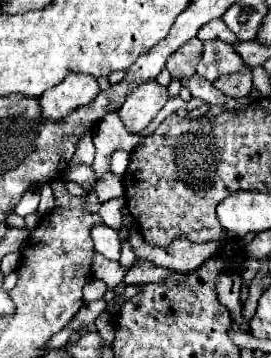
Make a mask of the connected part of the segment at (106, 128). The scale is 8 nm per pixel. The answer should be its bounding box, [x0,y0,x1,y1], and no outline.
[92,114,144,178]

